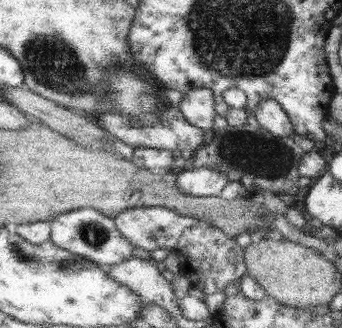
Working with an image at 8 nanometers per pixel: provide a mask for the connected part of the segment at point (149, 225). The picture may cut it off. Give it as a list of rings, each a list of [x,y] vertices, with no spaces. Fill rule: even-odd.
[[[133,207],[114,218],[119,231],[132,243],[147,251],[167,248],[174,251],[183,232],[201,219],[181,215],[168,207]]]

